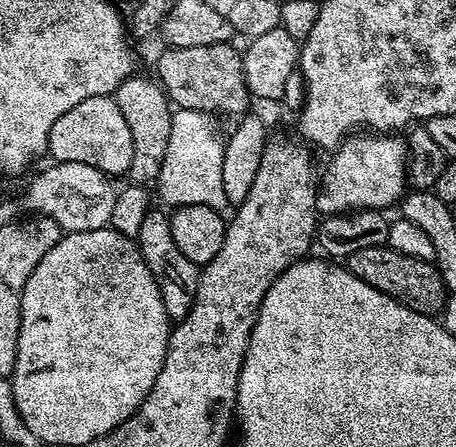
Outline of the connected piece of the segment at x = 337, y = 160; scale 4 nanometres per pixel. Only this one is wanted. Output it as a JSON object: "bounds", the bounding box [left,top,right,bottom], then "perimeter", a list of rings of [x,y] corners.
{"bounds":[317,131,407,215],"perimeter":[[[365,131],[360,135],[349,135],[332,150],[329,166],[325,169],[317,191],[317,211],[321,215],[348,215],[356,210],[387,210],[388,205],[396,206],[407,189],[407,145],[397,135],[374,135]]]}

